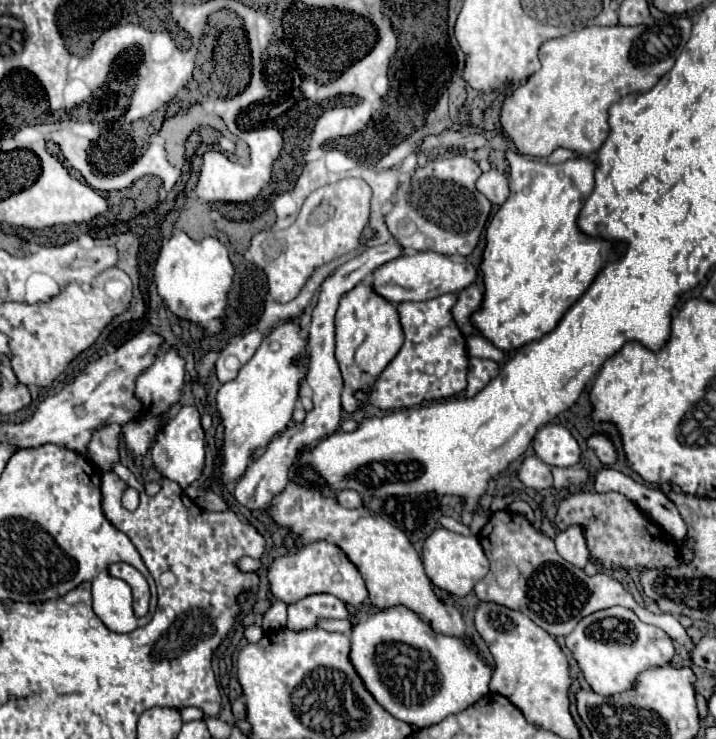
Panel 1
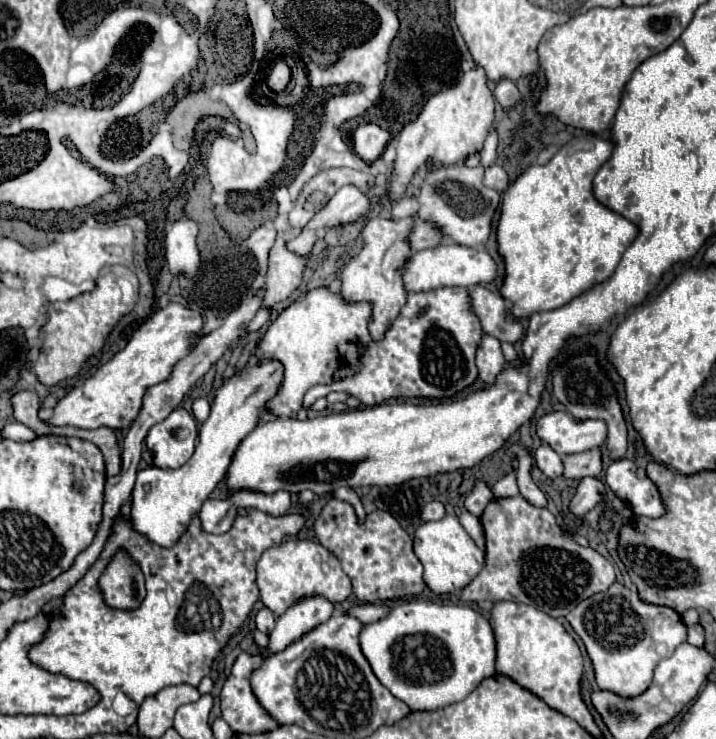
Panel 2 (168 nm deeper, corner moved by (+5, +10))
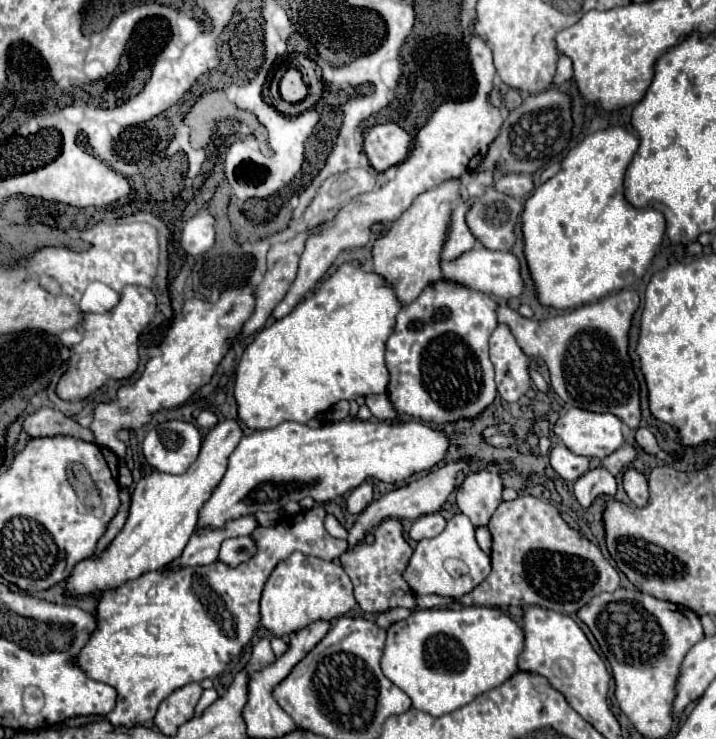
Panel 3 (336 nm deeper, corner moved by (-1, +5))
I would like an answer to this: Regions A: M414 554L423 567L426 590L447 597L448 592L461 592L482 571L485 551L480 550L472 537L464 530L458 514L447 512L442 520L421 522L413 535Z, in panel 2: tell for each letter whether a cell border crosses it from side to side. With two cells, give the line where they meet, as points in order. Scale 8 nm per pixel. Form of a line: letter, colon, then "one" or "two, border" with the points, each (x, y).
A: one

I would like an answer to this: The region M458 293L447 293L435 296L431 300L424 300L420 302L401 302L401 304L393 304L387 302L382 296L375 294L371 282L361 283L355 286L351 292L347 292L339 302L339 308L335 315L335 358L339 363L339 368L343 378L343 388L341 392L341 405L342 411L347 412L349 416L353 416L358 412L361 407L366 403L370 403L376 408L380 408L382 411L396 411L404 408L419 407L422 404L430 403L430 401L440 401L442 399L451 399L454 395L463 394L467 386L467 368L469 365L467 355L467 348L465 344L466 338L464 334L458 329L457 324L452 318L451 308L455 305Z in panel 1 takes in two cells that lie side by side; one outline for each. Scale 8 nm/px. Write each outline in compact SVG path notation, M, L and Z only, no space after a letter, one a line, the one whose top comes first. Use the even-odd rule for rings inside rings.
M371 282L358 284L339 302L335 315L335 336L335 358L343 378L342 411L353 416L366 404L356 395L371 391L380 372L395 358L403 345L404 334L396 305L375 294Z
M447 293L435 296L431 300L420 302L401 302L396 304L396 310L404 334L403 345L397 352L395 358L389 362L389 365L380 372L375 385L368 393L358 393L357 398L370 403L382 411L396 411L404 408L419 407L430 401L440 401L442 399L451 399L454 395L463 394L467 386L467 368L469 365L466 338L458 329L457 324L452 318L451 308L455 305L458 293Z

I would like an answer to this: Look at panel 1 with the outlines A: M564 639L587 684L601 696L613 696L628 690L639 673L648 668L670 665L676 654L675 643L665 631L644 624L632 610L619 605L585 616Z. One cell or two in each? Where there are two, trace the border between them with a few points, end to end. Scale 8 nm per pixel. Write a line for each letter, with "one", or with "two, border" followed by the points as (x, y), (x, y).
A: one

